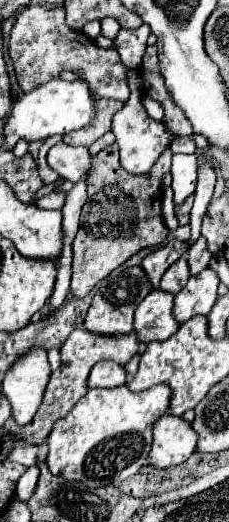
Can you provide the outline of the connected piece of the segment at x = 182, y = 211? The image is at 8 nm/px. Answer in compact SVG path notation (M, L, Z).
M191 194L186 200L175 208L175 216L179 220L179 224L187 224L189 222L189 212L191 212L191 206L193 206L194 194Z

